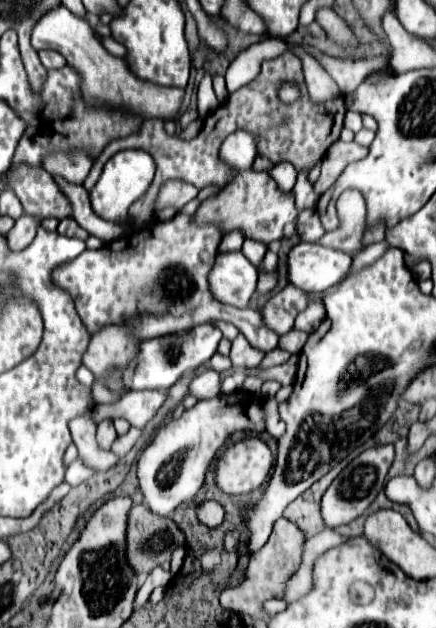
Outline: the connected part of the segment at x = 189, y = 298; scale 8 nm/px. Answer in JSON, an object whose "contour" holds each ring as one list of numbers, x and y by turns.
{"contour":[[178,214,168,222,158,222,148,228,142,228,138,234,128,234,118,240,112,240,100,250,84,250,72,262,56,268,52,278,54,278,54,284,64,288,74,298,76,310,90,334,98,332,106,324,128,322,136,328,138,336,142,336,144,340,150,340,150,338,190,330,204,322,226,320,226,322,232,322,254,348,262,352,270,352,278,346,278,334,274,334,262,324,260,312,250,306,234,308,234,306,220,304,218,300,214,300,208,288,208,272,214,266,220,240,222,240,222,232,216,226,194,226,190,222,190,216]]}

